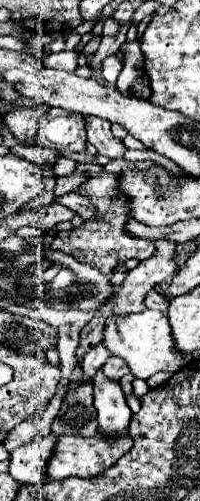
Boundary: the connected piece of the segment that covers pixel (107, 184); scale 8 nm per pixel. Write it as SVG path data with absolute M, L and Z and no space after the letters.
M99 173L93 175L87 183L83 183L79 189L79 193L87 195L95 205L97 205L97 213L103 217L103 221L85 221L83 227L79 229L71 229L71 231L61 231L57 233L55 241L53 241L53 249L59 249L63 253L73 255L75 259L99 269L101 273L109 275L113 273L113 269L127 261L127 259L147 259L151 257L153 249L155 249L155 241L147 241L147 239L133 239L127 235L125 231L125 223L129 221L127 217L127 205L123 205L123 201L119 201L119 193L115 193L115 173Z

